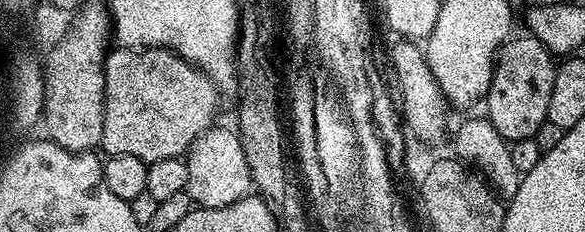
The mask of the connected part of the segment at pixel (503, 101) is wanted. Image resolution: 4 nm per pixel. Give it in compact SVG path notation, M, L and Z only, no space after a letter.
M532 35L512 36L499 50L491 75L491 86L487 88L485 116L507 142L534 137L537 127L547 120L556 68L556 58Z

